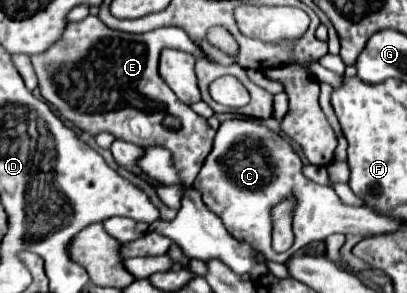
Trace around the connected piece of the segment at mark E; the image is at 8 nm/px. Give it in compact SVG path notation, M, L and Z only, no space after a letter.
M86 16L80 22L72 22L66 26L64 34L42 54L34 54L32 66L38 76L40 96L60 114L62 120L72 124L74 128L88 132L90 136L98 136L100 132L108 132L120 140L132 142L136 146L164 146L172 152L172 162L178 170L178 176L186 188L190 188L204 164L208 152L214 146L216 130L208 126L208 122L194 114L188 104L182 104L176 94L164 84L158 74L158 58L164 48L180 48L180 50L196 50L190 42L188 34L176 26L156 28L144 34L128 34L120 30L108 28L100 22L98 16Z

